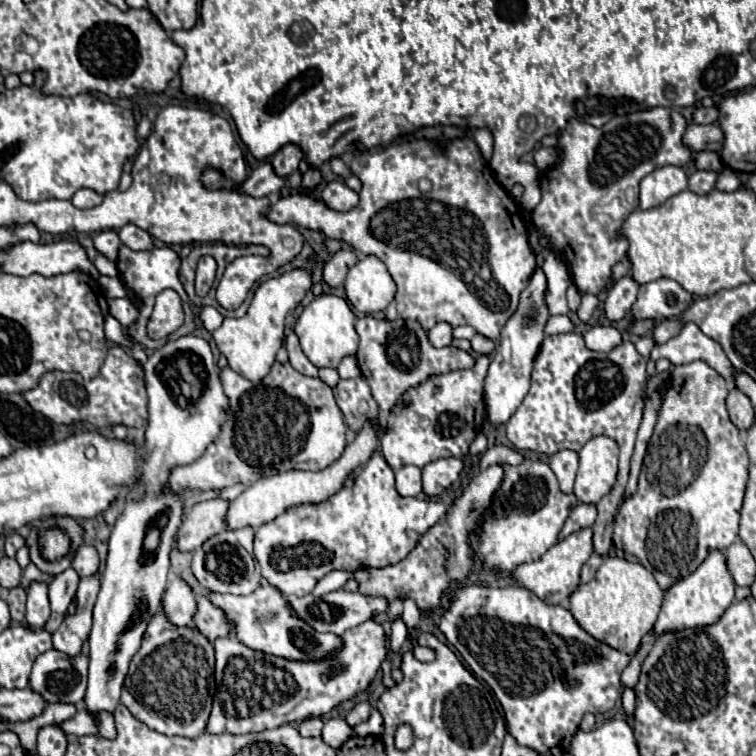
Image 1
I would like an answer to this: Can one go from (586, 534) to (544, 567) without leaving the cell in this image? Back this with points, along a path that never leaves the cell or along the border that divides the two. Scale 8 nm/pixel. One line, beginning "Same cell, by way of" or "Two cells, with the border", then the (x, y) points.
Same cell, by way of (566, 564), (545, 565)

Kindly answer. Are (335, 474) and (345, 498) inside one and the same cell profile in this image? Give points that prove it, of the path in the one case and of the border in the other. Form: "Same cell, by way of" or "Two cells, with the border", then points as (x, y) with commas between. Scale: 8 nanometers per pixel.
Two cells, with the border (269, 522), (275, 520), (277, 516), (280, 516), (285, 510), (293, 506), (323, 502), (323, 500), (326, 500), (346, 485)

